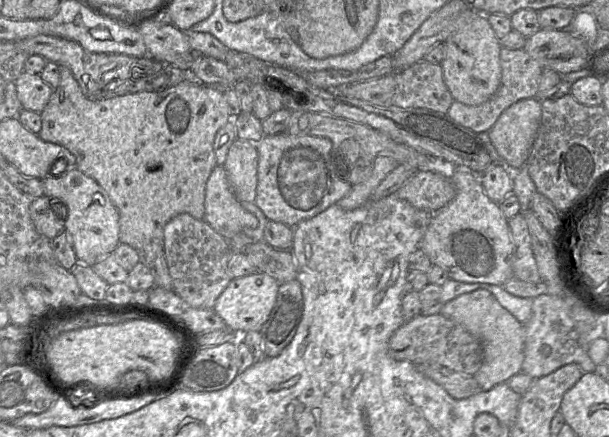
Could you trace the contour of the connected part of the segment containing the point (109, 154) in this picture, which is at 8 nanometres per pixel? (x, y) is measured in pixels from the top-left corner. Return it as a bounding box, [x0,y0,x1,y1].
[37,65,232,253]

